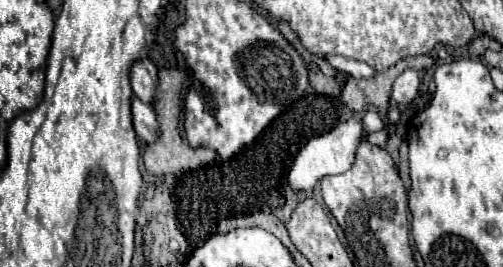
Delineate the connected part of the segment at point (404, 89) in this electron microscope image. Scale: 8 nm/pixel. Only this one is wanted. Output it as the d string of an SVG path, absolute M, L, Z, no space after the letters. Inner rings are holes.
M405 69L393 83L393 93L391 93L391 99L397 103L397 105L407 105L411 103L417 93L419 93L419 83L421 83L421 77L419 77L419 71L415 69Z

